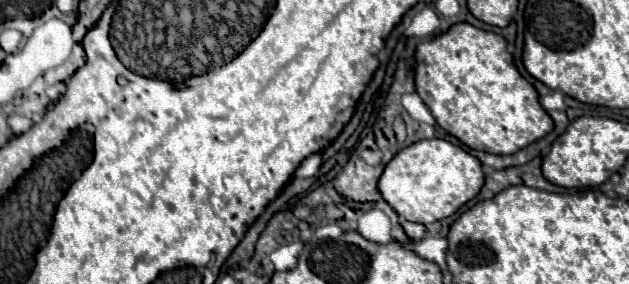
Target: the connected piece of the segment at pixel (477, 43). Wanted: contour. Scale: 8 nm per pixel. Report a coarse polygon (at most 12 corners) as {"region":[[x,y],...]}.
{"region":[[500,34],[420,42],[416,92],[472,150],[554,128]]}

